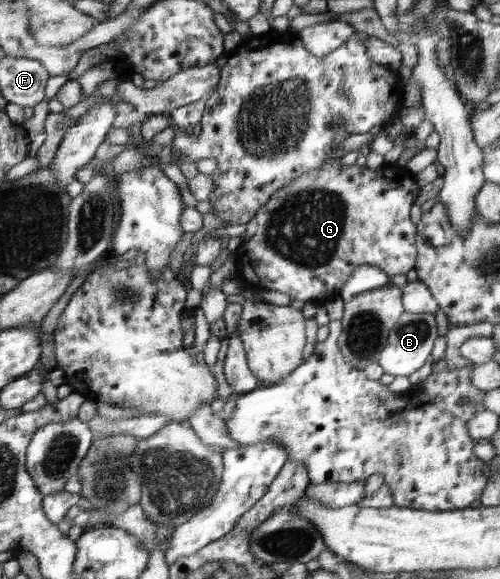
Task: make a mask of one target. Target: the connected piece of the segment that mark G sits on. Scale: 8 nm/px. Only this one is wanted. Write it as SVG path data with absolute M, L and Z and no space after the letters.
M345 124L336 125L335 147L323 166L307 171L281 187L255 218L246 223L240 248L241 262L246 267L252 286L258 290L273 289L287 293L291 299L311 301L337 298L353 273L361 266L374 266L389 278L406 275L415 269L415 223L411 221L411 207L419 185L413 181L413 173L404 166L400 169L384 165L377 170L366 166L341 164L341 158L333 159L343 141L350 137Z

